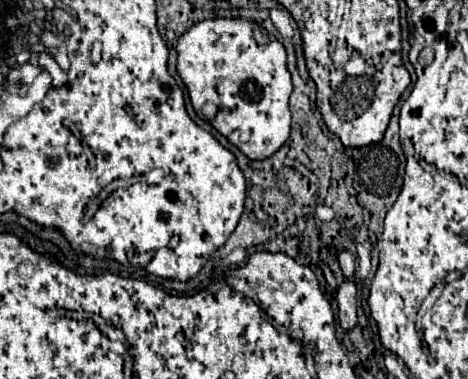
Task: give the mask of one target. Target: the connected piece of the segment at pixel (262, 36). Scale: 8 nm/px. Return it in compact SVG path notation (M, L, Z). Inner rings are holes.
M207 19L193 25L177 45L177 73L183 79L193 109L201 115L201 107L205 103L215 103L217 115L211 125L227 137L243 155L251 161L263 161L271 157L279 147L289 139L291 129L291 111L289 111L289 95L291 95L291 75L287 71L287 55L283 45L269 35L265 29L257 27L249 19Z

